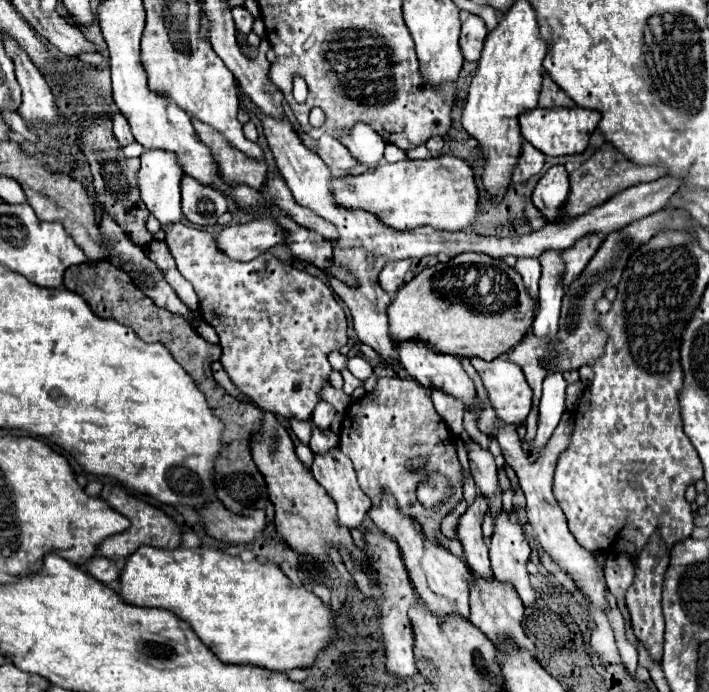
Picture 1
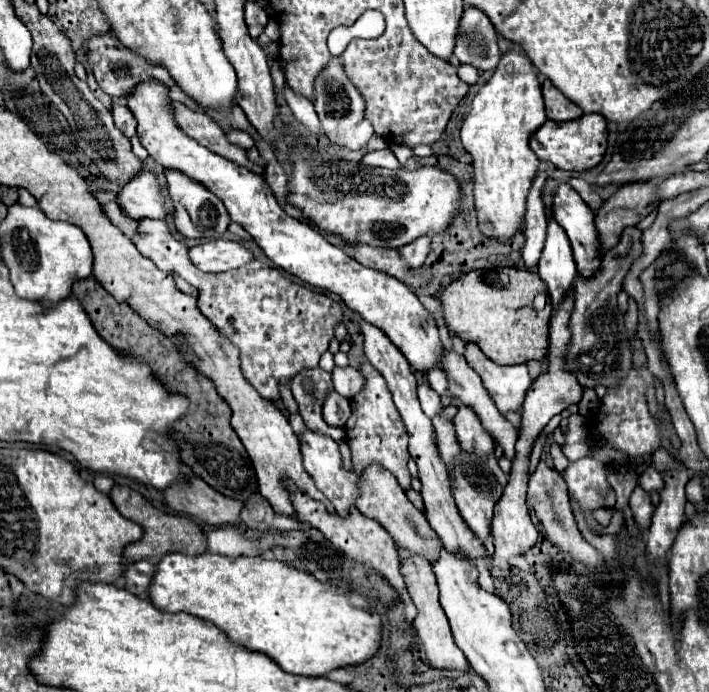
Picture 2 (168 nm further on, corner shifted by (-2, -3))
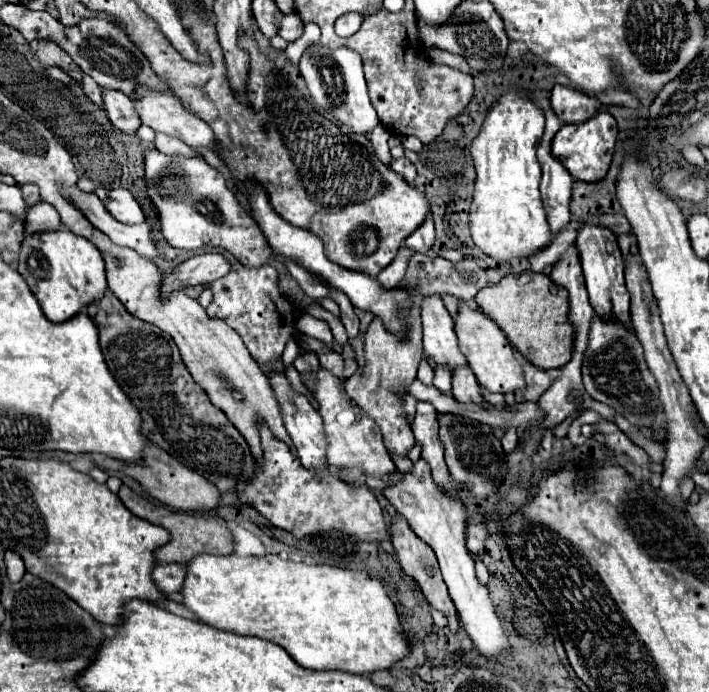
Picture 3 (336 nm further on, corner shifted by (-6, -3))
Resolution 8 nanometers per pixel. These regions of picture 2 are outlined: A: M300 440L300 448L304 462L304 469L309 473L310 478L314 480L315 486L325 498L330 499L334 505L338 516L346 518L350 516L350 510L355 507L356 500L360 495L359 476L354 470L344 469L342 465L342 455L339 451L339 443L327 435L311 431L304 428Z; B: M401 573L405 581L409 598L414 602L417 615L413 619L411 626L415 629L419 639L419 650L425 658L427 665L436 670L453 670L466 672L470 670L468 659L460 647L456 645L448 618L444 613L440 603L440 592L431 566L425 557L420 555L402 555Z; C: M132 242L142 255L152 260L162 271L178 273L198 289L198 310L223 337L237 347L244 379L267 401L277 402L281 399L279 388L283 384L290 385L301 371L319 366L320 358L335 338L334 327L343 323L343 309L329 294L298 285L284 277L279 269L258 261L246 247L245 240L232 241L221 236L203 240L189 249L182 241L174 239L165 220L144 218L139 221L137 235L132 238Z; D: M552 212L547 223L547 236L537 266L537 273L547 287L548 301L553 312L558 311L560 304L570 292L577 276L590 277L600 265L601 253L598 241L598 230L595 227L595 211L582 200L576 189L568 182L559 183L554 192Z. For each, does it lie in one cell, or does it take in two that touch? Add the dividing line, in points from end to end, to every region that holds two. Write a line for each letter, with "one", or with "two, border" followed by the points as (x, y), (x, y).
A: one
B: one
C: two, border (189, 249), (189, 260), (200, 270), (207, 272), (230, 270), (255, 259)
D: two, border (549, 217), (557, 223), (567, 236), (579, 273)

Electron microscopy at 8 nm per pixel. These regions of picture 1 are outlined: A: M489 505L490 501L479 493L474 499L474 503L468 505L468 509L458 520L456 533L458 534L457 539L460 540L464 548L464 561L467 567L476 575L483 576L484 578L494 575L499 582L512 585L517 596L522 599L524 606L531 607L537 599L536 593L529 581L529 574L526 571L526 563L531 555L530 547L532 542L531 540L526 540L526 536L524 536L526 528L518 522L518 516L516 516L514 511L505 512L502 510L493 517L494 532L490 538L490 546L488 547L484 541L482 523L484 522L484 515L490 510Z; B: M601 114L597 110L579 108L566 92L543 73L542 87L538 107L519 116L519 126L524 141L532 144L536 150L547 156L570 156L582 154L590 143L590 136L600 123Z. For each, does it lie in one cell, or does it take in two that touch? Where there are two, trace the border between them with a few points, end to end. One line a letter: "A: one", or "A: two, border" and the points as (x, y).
A: two, border (489, 547), (488, 556), (493, 574)
B: two, border (575, 106), (556, 107), (538, 107)

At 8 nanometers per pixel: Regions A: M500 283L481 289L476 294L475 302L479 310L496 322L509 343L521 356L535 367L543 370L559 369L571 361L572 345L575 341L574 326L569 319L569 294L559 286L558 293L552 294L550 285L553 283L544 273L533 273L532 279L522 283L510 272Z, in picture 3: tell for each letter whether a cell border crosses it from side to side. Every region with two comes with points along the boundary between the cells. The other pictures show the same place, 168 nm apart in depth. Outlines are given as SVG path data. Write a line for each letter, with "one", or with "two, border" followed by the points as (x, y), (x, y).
A: one

